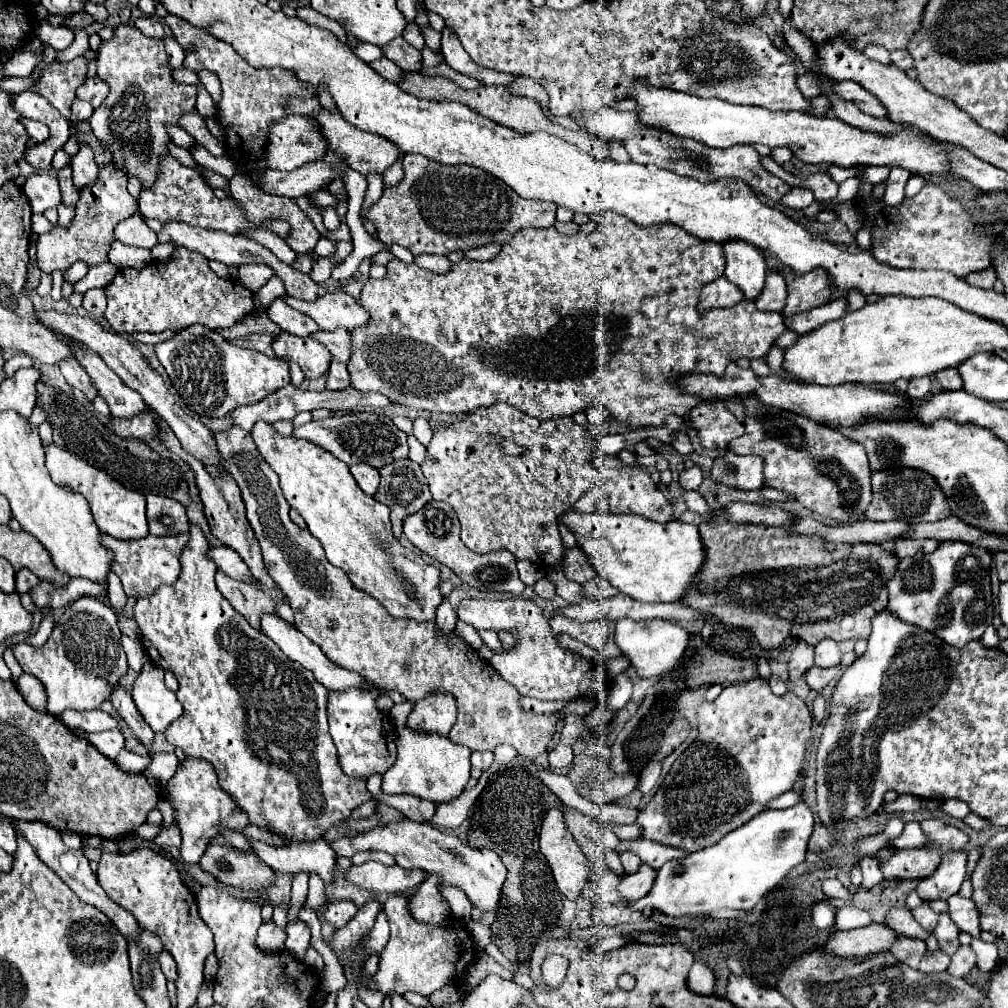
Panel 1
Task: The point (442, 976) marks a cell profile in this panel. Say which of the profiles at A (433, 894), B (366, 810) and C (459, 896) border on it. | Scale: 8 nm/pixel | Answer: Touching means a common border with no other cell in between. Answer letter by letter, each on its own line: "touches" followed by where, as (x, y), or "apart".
A: touches (423, 921)
B: apart
C: touches (456, 916)

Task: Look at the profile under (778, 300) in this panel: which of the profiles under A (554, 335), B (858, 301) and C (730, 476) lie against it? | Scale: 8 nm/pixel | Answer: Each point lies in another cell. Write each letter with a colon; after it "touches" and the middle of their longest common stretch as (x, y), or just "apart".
A: touches (769, 310)
B: apart
C: apart

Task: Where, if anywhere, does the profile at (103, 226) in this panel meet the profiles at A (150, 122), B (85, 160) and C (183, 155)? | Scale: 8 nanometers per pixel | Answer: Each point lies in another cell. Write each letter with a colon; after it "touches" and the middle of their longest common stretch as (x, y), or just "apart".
A: touches (121, 166)
B: touches (93, 181)
C: apart

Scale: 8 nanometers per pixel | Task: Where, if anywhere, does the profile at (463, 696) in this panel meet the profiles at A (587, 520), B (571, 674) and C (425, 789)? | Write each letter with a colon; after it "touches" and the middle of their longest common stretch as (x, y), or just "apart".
A: apart
B: touches (504, 678)
C: touches (459, 743)

